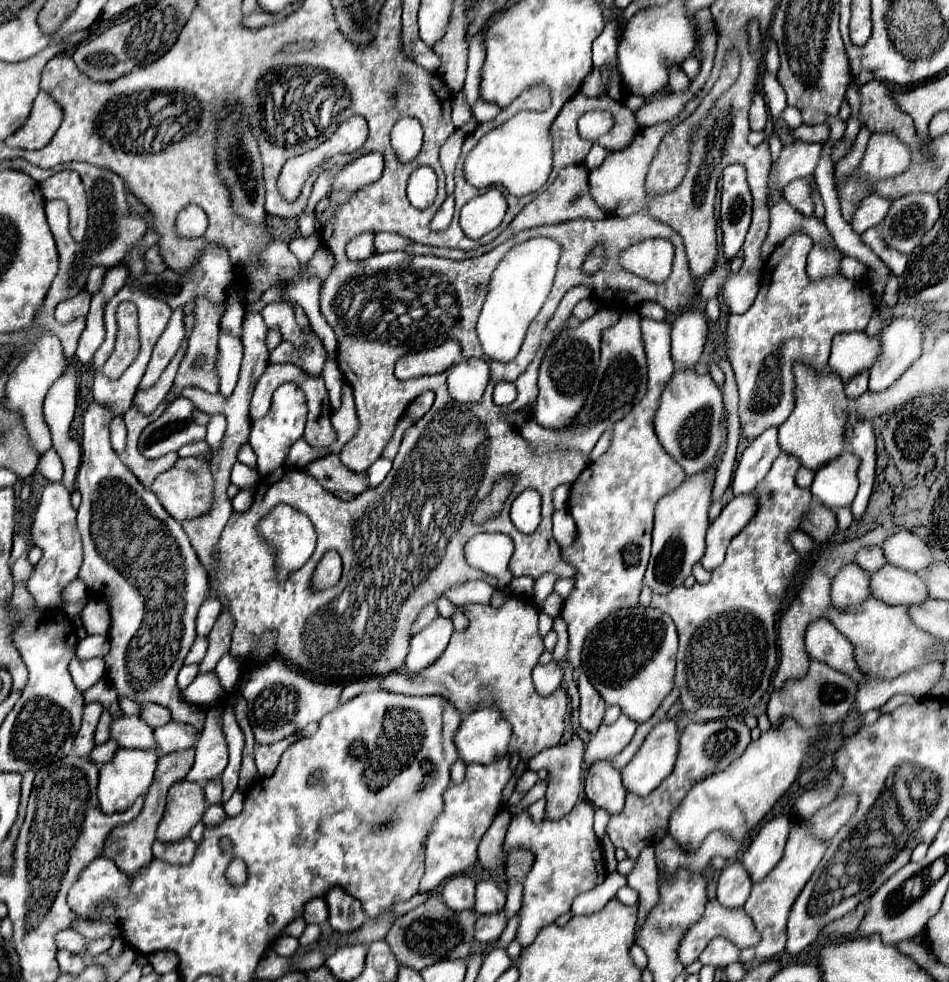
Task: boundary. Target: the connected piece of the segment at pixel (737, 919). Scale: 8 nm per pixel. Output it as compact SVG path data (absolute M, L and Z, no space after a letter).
M713 899L705 905L703 917L685 933L679 945L679 961L683 965L697 961L701 951L715 937L725 937L739 949L755 947L761 939L753 921L743 909L725 909Z

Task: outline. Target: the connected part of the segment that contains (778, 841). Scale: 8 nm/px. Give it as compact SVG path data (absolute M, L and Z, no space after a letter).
M779 815L765 821L753 837L749 849L741 855L741 863L753 883L761 883L783 857L789 827L791 819L787 815Z

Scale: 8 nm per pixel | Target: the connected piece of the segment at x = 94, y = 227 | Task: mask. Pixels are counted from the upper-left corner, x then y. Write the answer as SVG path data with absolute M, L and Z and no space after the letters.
M77 163L75 171L81 173L81 181L85 181L85 193L87 193L87 203L89 203L89 227L87 227L85 241L81 245L61 247L61 251L59 251L59 273L57 273L51 289L49 289L49 293L47 293L45 309L39 317L39 329L47 329L47 331L55 333L61 339L63 351L67 357L75 355L79 337L77 337L77 331L65 331L53 319L55 305L65 301L65 299L75 297L77 293L81 293L85 289L87 273L91 271L91 267L95 267L95 265L113 267L113 265L121 263L121 259L129 255L129 251L143 239L143 235L147 231L145 217L131 211L125 185L115 173L105 171L101 167L93 167L89 163Z

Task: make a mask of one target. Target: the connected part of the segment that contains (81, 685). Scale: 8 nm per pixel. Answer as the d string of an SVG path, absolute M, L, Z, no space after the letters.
M73 657L69 661L69 673L71 673L73 683L77 685L77 689L85 691L105 675L105 663L99 657L87 659L87 661L81 661L81 659Z

